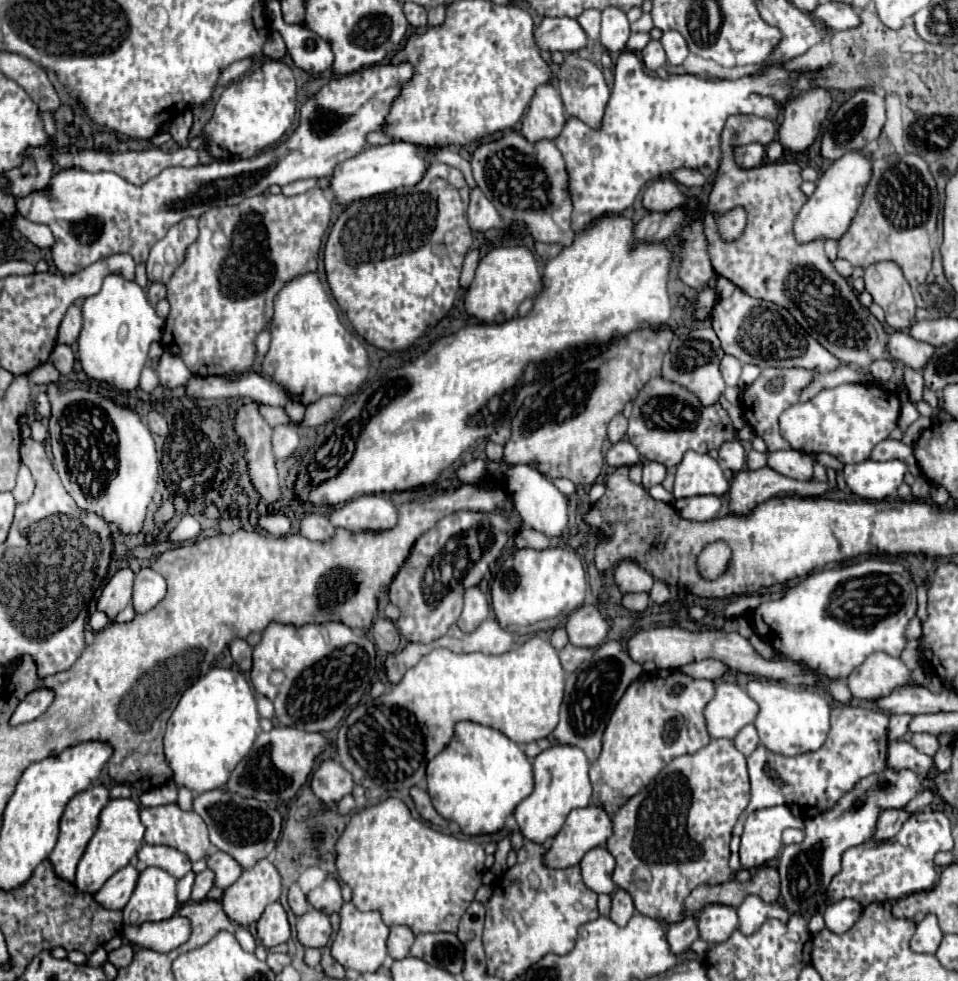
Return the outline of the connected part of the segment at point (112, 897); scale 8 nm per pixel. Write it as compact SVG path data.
M128 864L126 868L118 870L98 892L98 900L102 900L102 904L106 904L106 908L118 908L122 910L126 906L126 902L130 900L134 888L138 882L138 870Z

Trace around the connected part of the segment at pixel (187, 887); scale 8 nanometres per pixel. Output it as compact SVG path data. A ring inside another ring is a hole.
M188 872L184 878L178 880L178 902L188 902L188 900L190 900L194 876L196 876L194 872Z

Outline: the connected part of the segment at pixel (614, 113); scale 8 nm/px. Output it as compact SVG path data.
M624 50L616 62L616 82L612 88L610 102L606 106L606 114L602 120L600 130L592 130L584 122L570 118L560 132L560 136L554 140L558 150L562 150L562 156L566 160L566 168L570 172L570 194L574 204L572 214L572 230L578 234L582 232L594 218L600 218L604 214L618 214L634 204L640 188L646 184L646 180L652 180L662 174L670 174L674 168L694 168L700 170L706 178L714 176L720 166L722 146L720 146L720 134L724 128L724 122L730 116L738 114L752 114L768 120L776 120L780 114L780 104L772 96L762 96L758 92L772 92L780 94L786 92L784 88L790 88L790 80L798 78L800 72L788 72L784 68L764 68L758 76L746 76L740 80L704 80L698 76L668 76L668 78L652 78L644 74L642 60L632 50Z

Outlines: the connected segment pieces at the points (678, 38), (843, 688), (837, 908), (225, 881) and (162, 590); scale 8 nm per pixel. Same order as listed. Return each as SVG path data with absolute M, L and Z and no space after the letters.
M676 30L664 32L660 42L662 42L664 50L666 50L666 56L668 56L670 64L682 64L686 60L686 56L690 54L684 36L680 32L676 32Z
M836 678L836 680L830 680L828 692L830 692L830 696L832 696L834 700L838 700L838 702L842 702L842 704L848 704L848 702L852 700L846 682L844 682L844 680L838 680L838 678Z
M840 900L826 908L826 912L824 912L826 928L832 930L834 934L844 934L862 916L862 910L864 910L862 904L858 904L856 900Z
M216 850L214 854L208 856L208 868L216 874L214 884L222 890L232 886L238 880L238 876L242 874L242 866L234 860L234 856L230 856L222 850Z
M142 568L136 574L134 582L134 610L138 614L148 612L166 596L166 582L164 578L154 572L152 568Z

